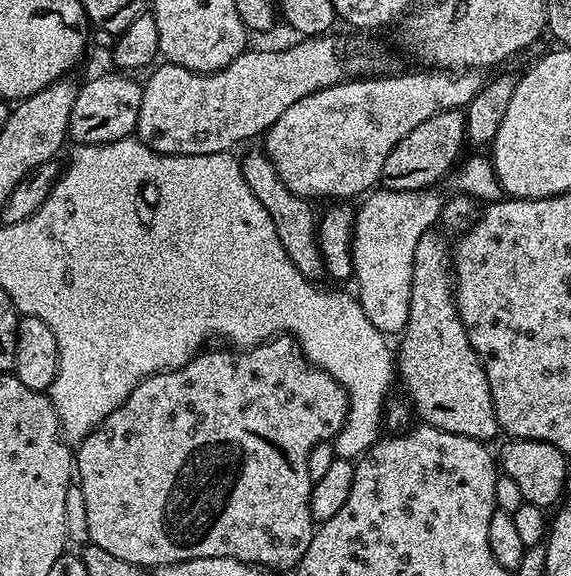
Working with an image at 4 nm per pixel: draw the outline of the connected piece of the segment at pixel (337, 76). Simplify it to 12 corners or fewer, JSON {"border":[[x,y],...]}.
{"border":[[365,35],[162,62],[137,139],[199,156],[261,137],[313,92],[391,71]]}

